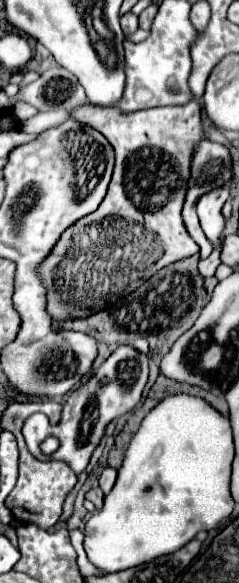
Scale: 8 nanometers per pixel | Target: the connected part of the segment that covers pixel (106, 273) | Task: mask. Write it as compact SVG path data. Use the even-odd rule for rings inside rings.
M193 99L181 107L135 113L123 113L117 107L83 105L73 109L71 115L101 131L113 145L117 161L107 197L99 209L71 225L41 267L49 291L49 313L55 321L91 315L105 303L131 293L135 285L147 281L161 267L199 251L183 225L181 211L191 177L191 157L195 145L205 139L201 105ZM117 219L125 223L117 223ZM127 223L137 223L135 235L133 225ZM143 235L155 241L143 241Z

